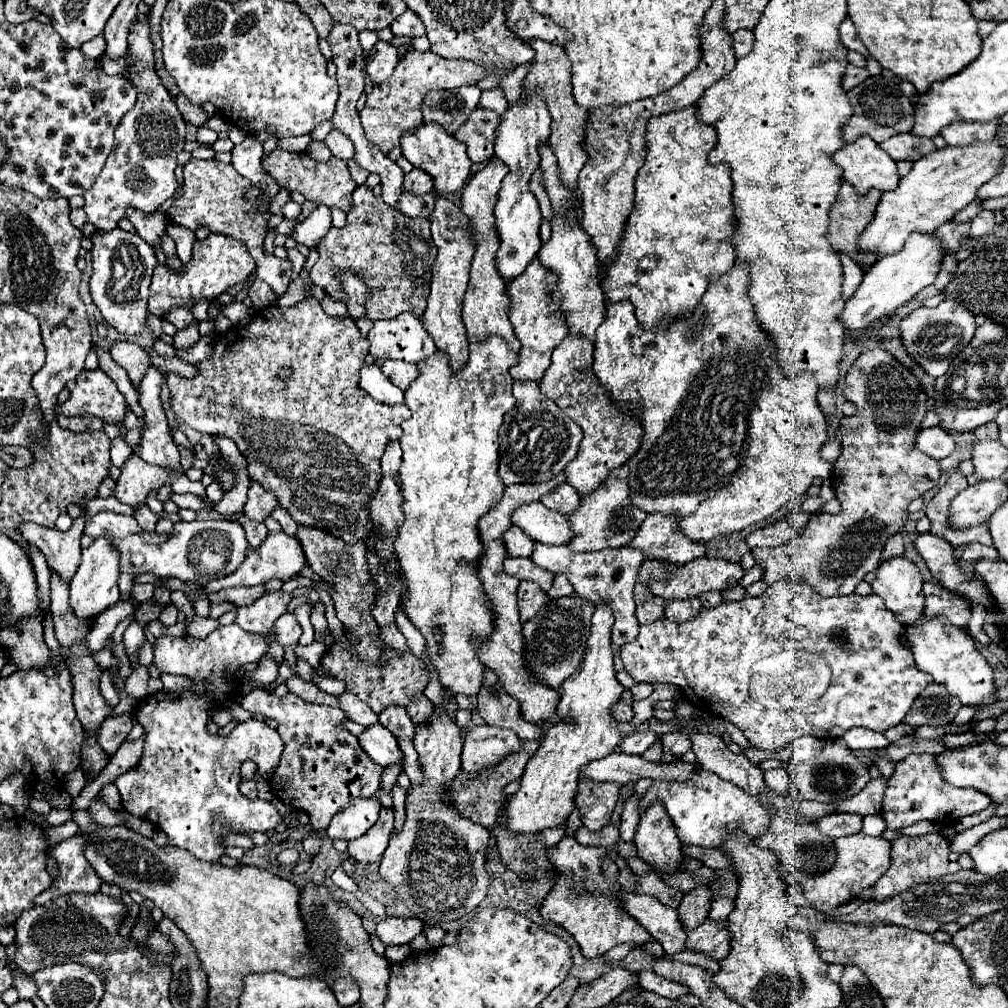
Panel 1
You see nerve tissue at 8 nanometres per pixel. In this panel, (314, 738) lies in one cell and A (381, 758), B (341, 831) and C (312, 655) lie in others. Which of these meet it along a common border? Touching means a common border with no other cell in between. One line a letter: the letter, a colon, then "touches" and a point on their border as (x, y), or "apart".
A: touches (367, 754)
B: touches (345, 806)
C: apart

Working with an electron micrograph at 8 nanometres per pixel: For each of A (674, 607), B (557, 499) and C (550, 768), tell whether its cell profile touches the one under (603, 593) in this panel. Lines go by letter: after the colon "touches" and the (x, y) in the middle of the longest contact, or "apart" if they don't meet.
A: apart
B: apart
C: touches (613, 619)

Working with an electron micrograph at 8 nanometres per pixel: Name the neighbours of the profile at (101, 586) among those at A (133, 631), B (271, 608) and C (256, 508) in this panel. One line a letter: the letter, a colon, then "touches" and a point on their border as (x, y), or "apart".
A: apart
B: apart
C: apart

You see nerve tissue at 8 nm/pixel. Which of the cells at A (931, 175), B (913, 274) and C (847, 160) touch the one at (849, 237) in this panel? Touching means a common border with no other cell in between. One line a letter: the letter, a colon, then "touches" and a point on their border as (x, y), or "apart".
A: touches (864, 231)
B: touches (871, 264)
C: touches (857, 192)

